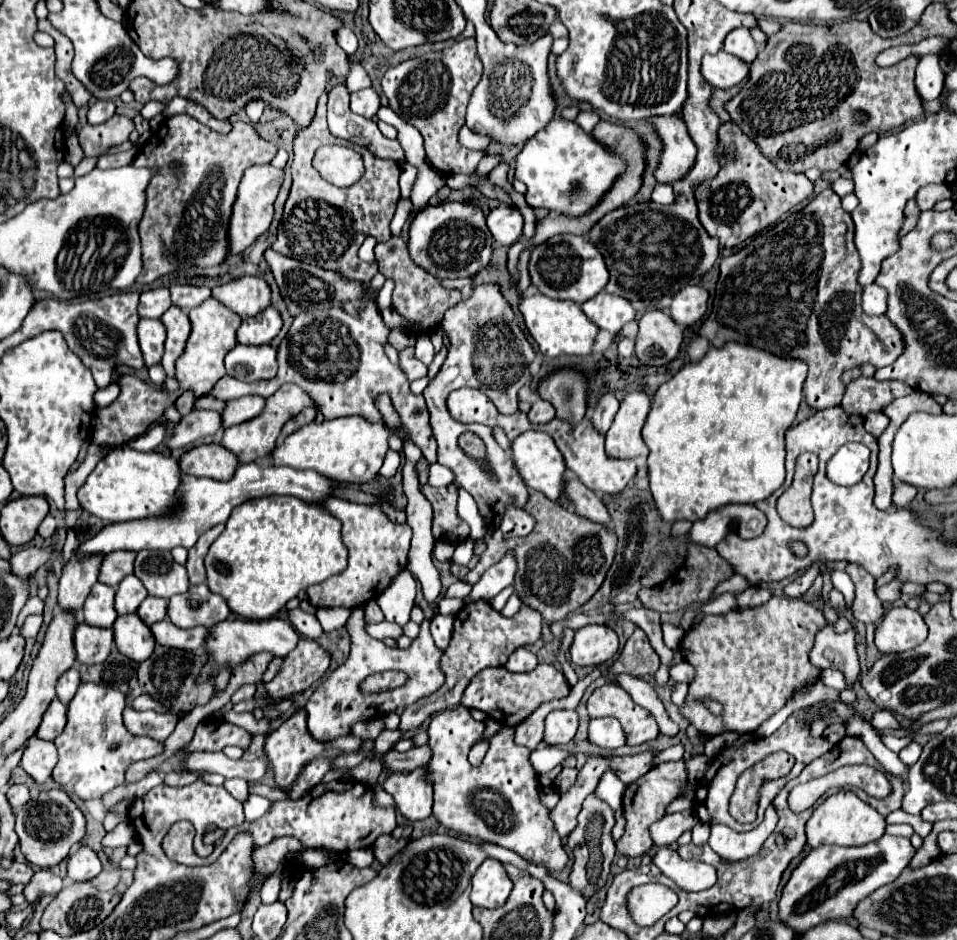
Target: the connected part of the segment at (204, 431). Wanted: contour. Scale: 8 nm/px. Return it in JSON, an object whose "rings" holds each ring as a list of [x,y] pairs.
{"rings":[[[191,411],[189,415],[181,417],[181,421],[173,427],[165,447],[169,451],[183,449],[191,445],[199,437],[213,435],[221,427],[221,415],[217,411]]]}

